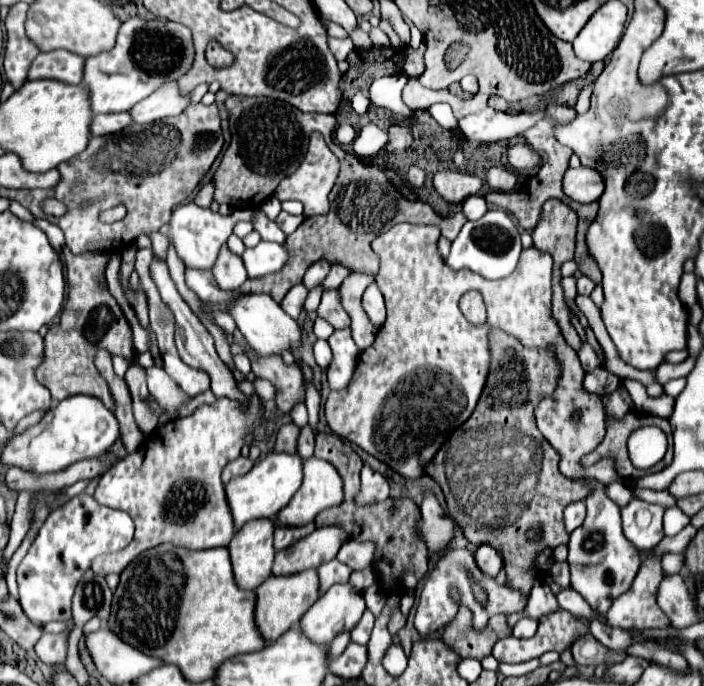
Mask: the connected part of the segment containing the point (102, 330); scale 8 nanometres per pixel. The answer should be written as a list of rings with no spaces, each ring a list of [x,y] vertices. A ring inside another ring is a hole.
[[[66,245],[62,249],[62,257],[66,263],[66,279],[68,279],[68,299],[64,303],[60,321],[52,325],[44,337],[44,361],[36,369],[38,381],[50,391],[54,403],[70,397],[70,395],[94,395],[98,397],[112,413],[116,403],[110,395],[108,383],[102,379],[98,369],[94,367],[94,357],[98,349],[106,349],[112,355],[134,355],[132,347],[132,331],[114,301],[114,297],[100,285],[104,279],[104,269],[110,261],[108,253],[94,251],[74,255]]]

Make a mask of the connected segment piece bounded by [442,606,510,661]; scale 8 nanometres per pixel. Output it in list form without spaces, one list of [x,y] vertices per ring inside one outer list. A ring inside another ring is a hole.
[[[460,606],[456,619],[442,634],[444,643],[450,646],[450,649],[454,649],[462,659],[482,661],[482,657],[486,657],[492,651],[498,639],[510,635],[506,625],[506,615],[494,615],[482,633],[472,633],[468,625],[470,621],[472,621],[470,610]]]

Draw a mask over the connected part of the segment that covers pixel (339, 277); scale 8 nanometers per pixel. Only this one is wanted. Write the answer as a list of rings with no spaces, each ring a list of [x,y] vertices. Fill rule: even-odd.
[[[332,265],[332,269],[330,269],[330,273],[328,273],[328,277],[322,281],[324,283],[324,289],[330,289],[330,287],[338,287],[338,285],[342,285],[342,281],[346,279],[346,275],[350,275],[352,271],[348,269],[348,267],[344,267],[344,265]]]

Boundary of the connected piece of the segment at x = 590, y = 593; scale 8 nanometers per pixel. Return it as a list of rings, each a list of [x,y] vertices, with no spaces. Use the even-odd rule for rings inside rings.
[[[580,477],[576,481],[584,481],[590,493],[584,499],[588,517],[578,529],[572,531],[568,543],[568,563],[572,573],[570,585],[588,601],[594,611],[606,613],[612,601],[630,589],[642,561],[638,549],[624,539],[620,527],[620,507],[606,495],[606,487],[590,477]]]

